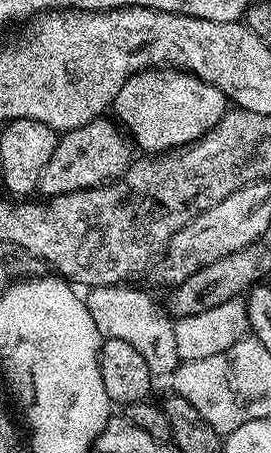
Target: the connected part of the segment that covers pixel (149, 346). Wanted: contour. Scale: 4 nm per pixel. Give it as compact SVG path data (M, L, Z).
M135 285L92 287L86 292L85 302L89 317L93 317L93 325L97 325L100 336L103 339L129 341L129 345L133 345L133 349L145 357L145 365L149 365L152 376L170 376L179 366L181 360L177 353L175 324L165 314L164 308L160 304L159 308L151 300L149 292L138 291Z

